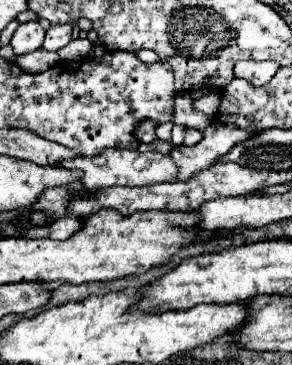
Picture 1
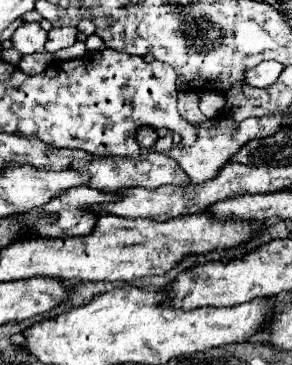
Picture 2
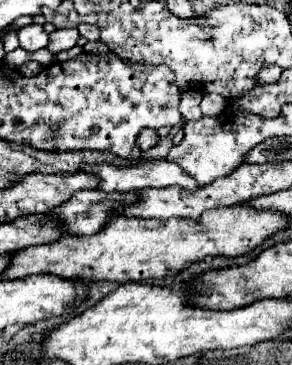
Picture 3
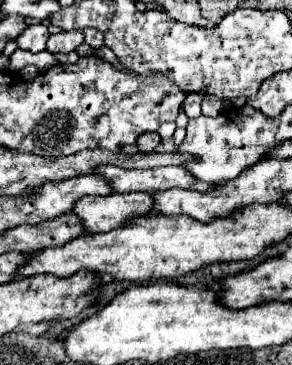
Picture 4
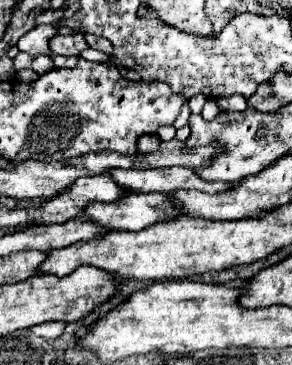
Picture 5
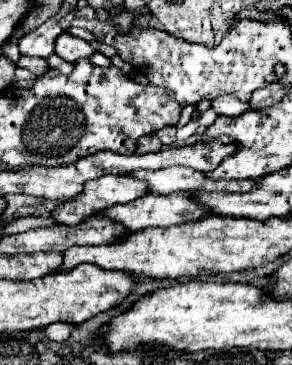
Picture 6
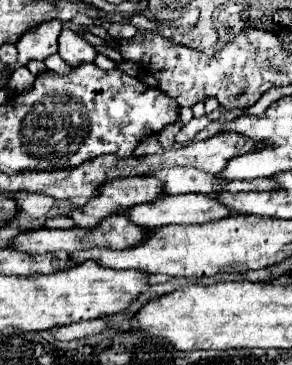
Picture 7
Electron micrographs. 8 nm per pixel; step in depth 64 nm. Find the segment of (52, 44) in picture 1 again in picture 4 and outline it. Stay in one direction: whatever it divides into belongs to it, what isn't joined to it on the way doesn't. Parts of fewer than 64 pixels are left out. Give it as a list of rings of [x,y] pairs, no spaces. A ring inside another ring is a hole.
[[[80,30],[52,34],[48,38],[48,52],[52,52],[52,54],[58,54],[58,52],[68,54],[68,52],[74,52],[82,42],[84,42],[84,34]]]

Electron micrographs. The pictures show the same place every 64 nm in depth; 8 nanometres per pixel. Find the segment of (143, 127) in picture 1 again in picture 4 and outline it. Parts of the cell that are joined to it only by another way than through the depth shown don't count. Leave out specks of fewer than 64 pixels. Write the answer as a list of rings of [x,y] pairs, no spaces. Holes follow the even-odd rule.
[[[146,132],[146,134],[142,134],[142,136],[138,138],[138,148],[140,148],[140,152],[154,152],[158,144],[160,144],[158,132]]]

